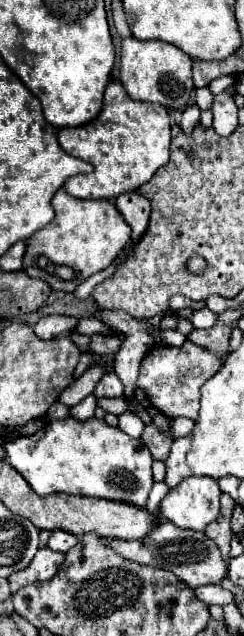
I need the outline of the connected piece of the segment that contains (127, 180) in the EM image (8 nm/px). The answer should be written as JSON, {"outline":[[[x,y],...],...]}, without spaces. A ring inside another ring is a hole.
{"outline":[[[112,81],[104,93],[104,107],[94,121],[58,131],[58,143],[64,151],[94,165],[90,175],[68,177],[64,189],[78,199],[116,199],[122,193],[136,191],[152,179],[158,167],[168,163],[170,141],[168,111],[158,103],[130,99],[122,83]]]}

